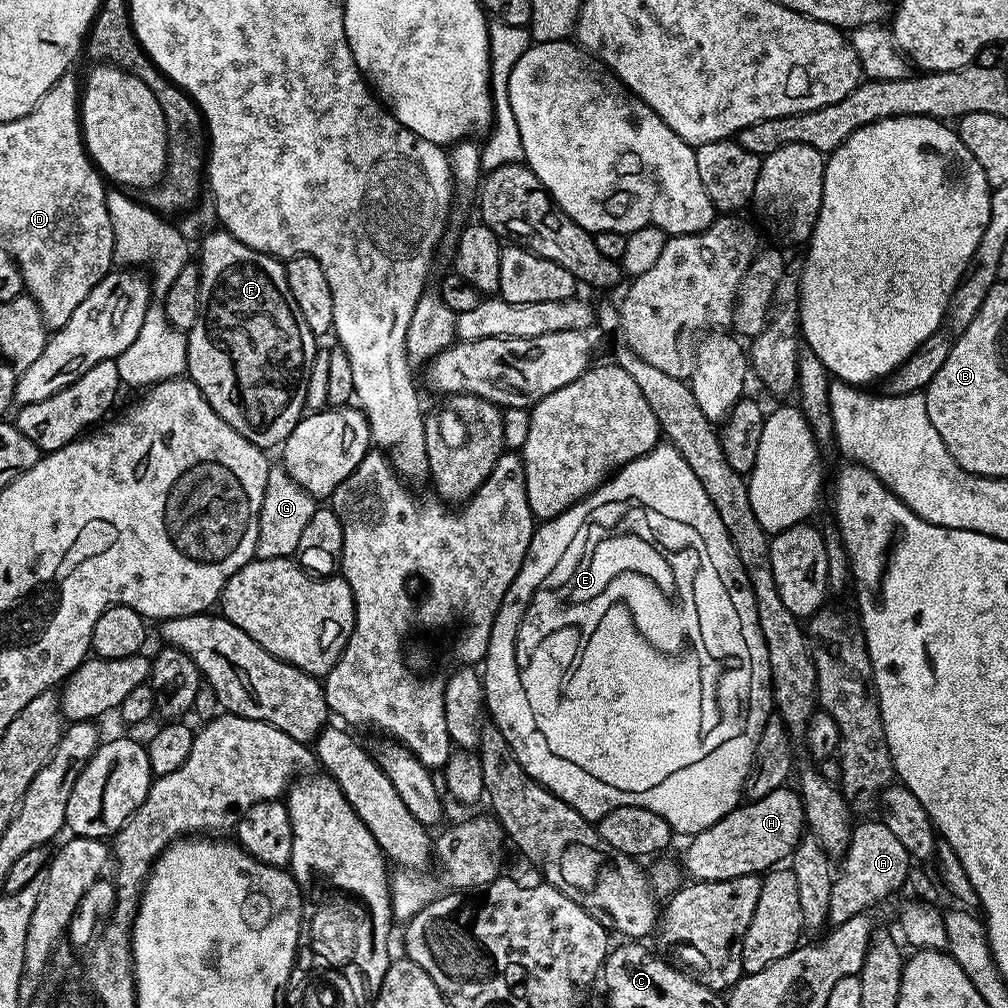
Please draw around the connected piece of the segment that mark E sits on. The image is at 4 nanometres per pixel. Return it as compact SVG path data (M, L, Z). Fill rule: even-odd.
M661 442L646 455L631 460L626 467L609 476L595 492L567 508L556 519L543 521L533 531L526 558L510 590L506 590L504 601L496 615L490 642L493 646L516 644L516 657L511 660L508 656L496 657L492 654L483 661L485 693L490 694L491 699L493 696L494 702L502 711L524 716L526 723L536 723L536 728L540 731L526 733L524 740L509 735L508 745L529 778L562 798L562 802L582 814L582 818L598 822L607 812L618 806L642 806L646 810L654 810L654 814L662 814L662 818L666 818L677 837L691 838L714 826L714 822L730 814L741 803L758 738L774 708L770 662L766 654L766 642L758 626L754 590L750 586L750 578L746 578L742 562L738 562L734 542L730 542L730 534L726 526L722 526L722 518L718 518L714 502L710 502L710 494L702 490L702 482L698 482L694 470L686 466L686 458L682 458L682 454L678 454L678 450L671 444ZM656 640L668 644L668 652L673 656L673 692L668 688L660 688L660 672L656 669L660 644ZM501 682L507 682L506 686L512 692L506 698L502 698L502 687L498 686Z

